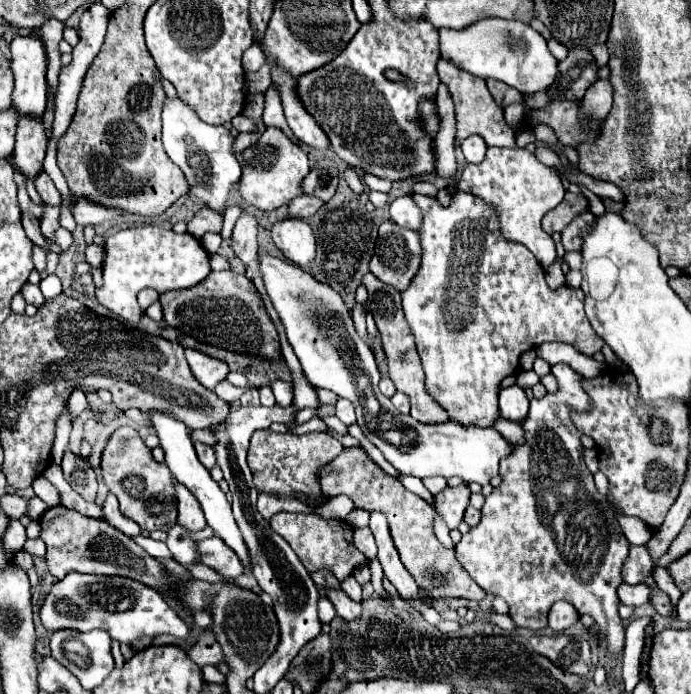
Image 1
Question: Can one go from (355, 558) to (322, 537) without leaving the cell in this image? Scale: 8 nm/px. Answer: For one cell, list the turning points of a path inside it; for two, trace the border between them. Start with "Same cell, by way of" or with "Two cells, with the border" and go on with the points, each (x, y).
Same cell, by way of (337, 551)

